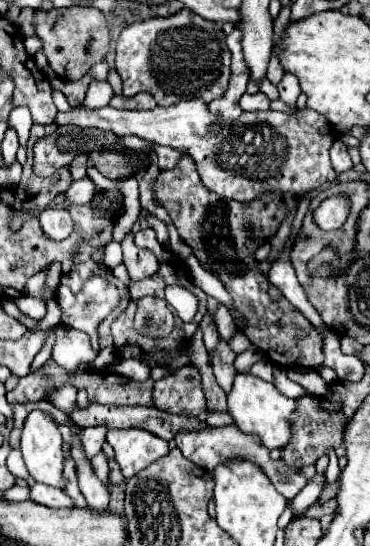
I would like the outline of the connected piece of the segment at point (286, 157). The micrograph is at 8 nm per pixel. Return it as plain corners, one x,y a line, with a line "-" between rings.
186,99
170,107
154,107
150,111
118,111
102,107
96,111
74,107
70,113
58,113
54,123
74,127
94,127
112,131
114,135
136,135
156,145
166,145
190,155
198,167
202,183
226,197
240,203
250,203
262,193
280,193
302,197
308,191
322,189
326,183
336,181
338,173
330,163
330,147
334,143
334,129
322,115
310,109
298,109
296,115
280,111
244,111
240,119
222,125
222,117
214,115
202,99

